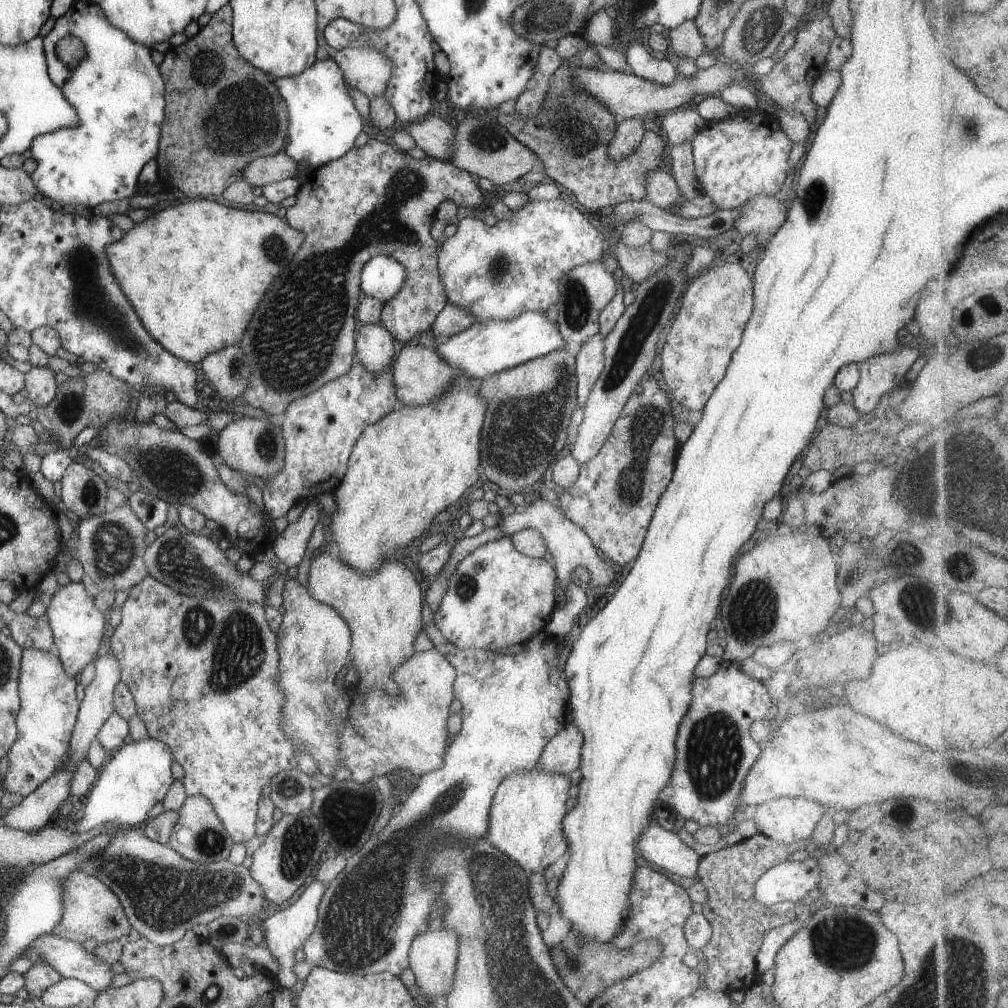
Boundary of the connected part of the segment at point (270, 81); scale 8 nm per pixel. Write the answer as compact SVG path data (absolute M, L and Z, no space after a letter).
M228 2L211 16L198 34L180 46L171 45L159 66L165 86L165 119L161 126L159 151L154 158L158 165L157 173L161 183L192 200L222 194L230 180L240 175L245 164L281 151L288 136L286 101L271 75L241 57L233 41L232 19L233 8Z

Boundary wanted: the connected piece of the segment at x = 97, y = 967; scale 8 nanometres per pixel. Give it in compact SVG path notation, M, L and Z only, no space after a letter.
M52 933L36 937L21 956L29 956L33 963L41 959L62 977L81 980L100 992L106 990L116 976L109 970L110 965L105 965L93 953L88 954L82 945Z

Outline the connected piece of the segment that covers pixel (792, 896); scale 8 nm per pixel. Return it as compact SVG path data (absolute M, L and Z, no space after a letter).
M807 857L802 861L782 861L769 868L755 882L755 897L764 907L775 906L775 904L786 901L796 903L798 900L802 900L814 887L818 887L820 879L821 868L817 857Z

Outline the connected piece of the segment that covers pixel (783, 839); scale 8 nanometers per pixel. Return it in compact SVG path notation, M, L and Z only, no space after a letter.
M778 798L758 806L754 819L758 832L782 844L790 844L810 838L818 821L826 814L822 804L804 800L804 798Z

